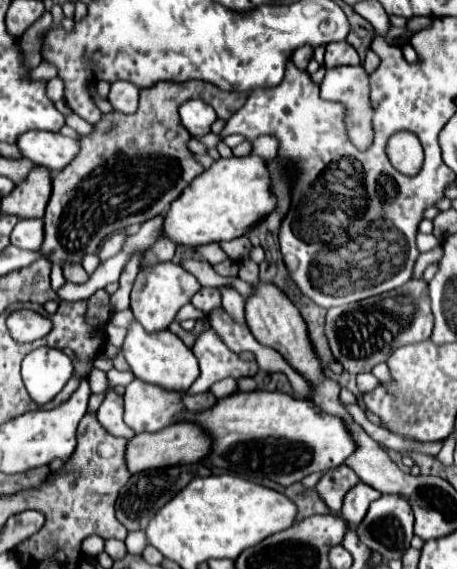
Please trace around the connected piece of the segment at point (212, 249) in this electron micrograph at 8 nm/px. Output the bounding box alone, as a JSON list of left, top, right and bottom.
[193,243,223,265]

